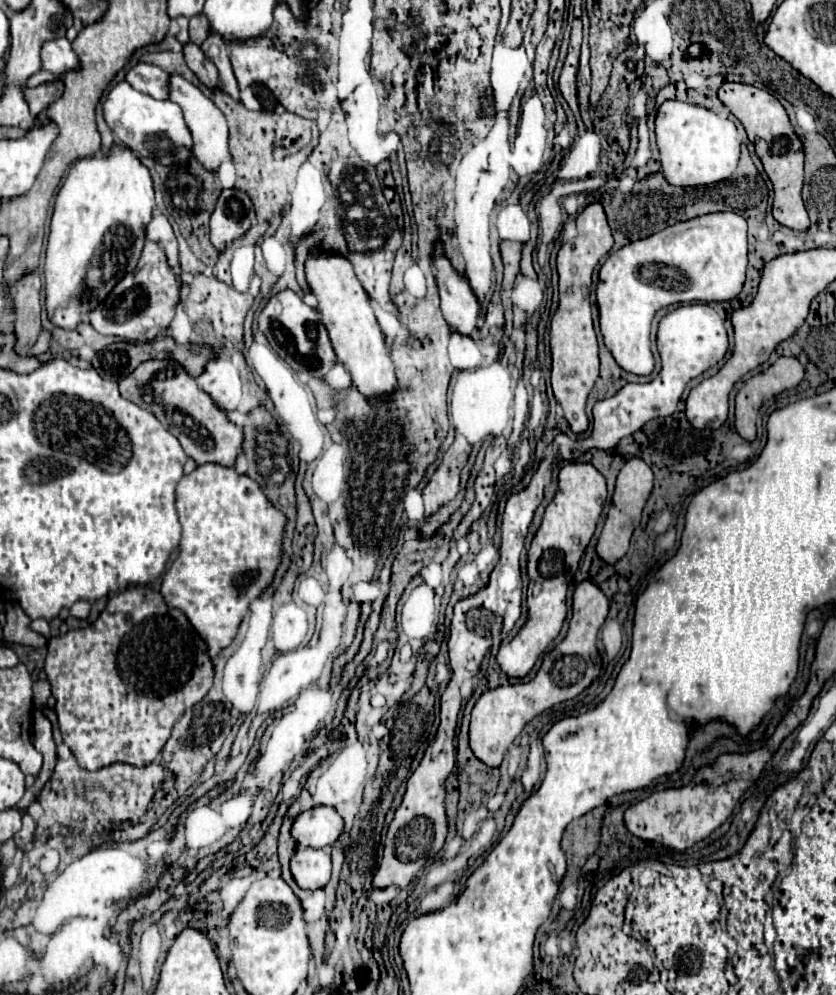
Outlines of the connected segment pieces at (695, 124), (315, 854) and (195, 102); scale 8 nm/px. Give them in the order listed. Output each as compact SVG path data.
M666 101L656 115L656 139L660 149L662 173L670 185L696 187L728 179L740 159L740 139L734 121L716 115L706 107Z
M298 847L292 863L290 863L294 881L302 889L322 889L330 881L332 863L331 847L326 849L312 849L312 847Z
M170 75L170 99L178 103L184 111L184 121L194 137L194 157L204 165L204 169L212 173L218 171L224 161L232 159L228 151L228 123L224 113L196 85L192 85L180 75Z

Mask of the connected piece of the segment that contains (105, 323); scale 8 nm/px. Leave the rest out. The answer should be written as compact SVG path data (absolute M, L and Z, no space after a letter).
M146 241L134 273L126 275L90 313L90 323L102 335L118 335L126 341L150 341L170 327L178 303L180 289L176 283L176 273L168 267L164 251L156 243Z

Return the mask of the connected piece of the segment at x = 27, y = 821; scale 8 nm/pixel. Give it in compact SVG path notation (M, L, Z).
M24 815L22 819L22 829L14 835L14 841L18 845L18 849L30 849L32 841L34 841L34 831L36 831L36 823L30 815Z

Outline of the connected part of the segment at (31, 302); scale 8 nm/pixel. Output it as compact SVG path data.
M38 273L24 275L14 289L14 309L16 309L16 343L14 349L18 355L26 357L28 349L36 343L38 333L42 331L40 325L40 277Z

